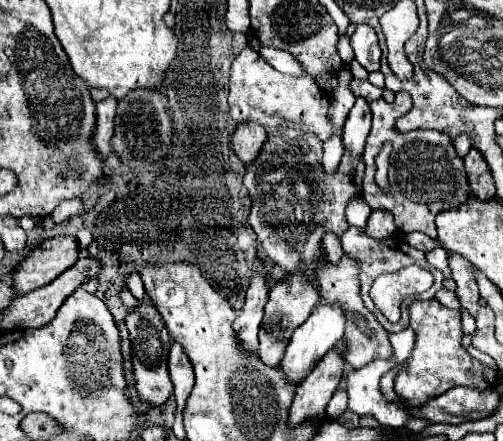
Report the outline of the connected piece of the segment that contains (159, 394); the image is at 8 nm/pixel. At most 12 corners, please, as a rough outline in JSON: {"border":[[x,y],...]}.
{"border":[[152,303],[126,317],[136,389],[160,405],[174,387],[168,331]]}

